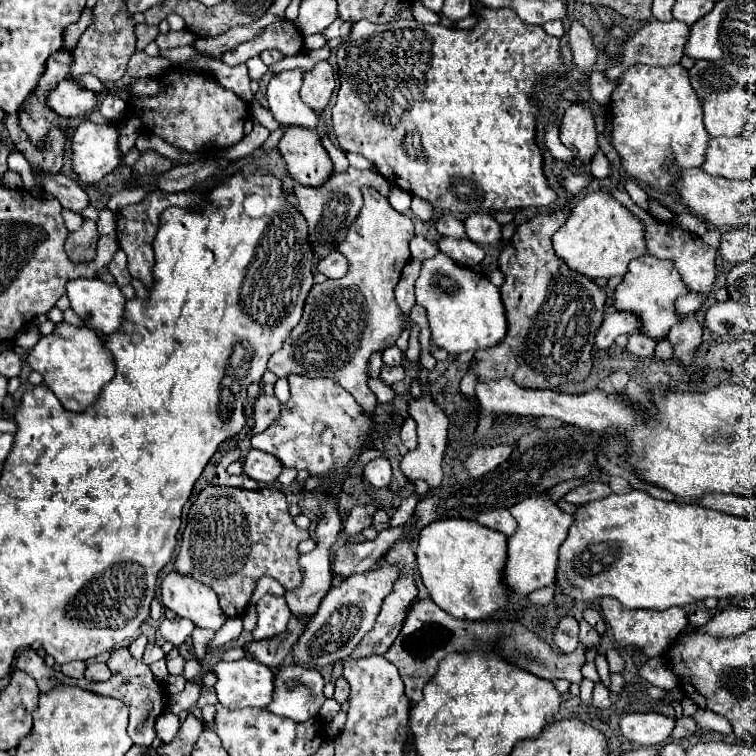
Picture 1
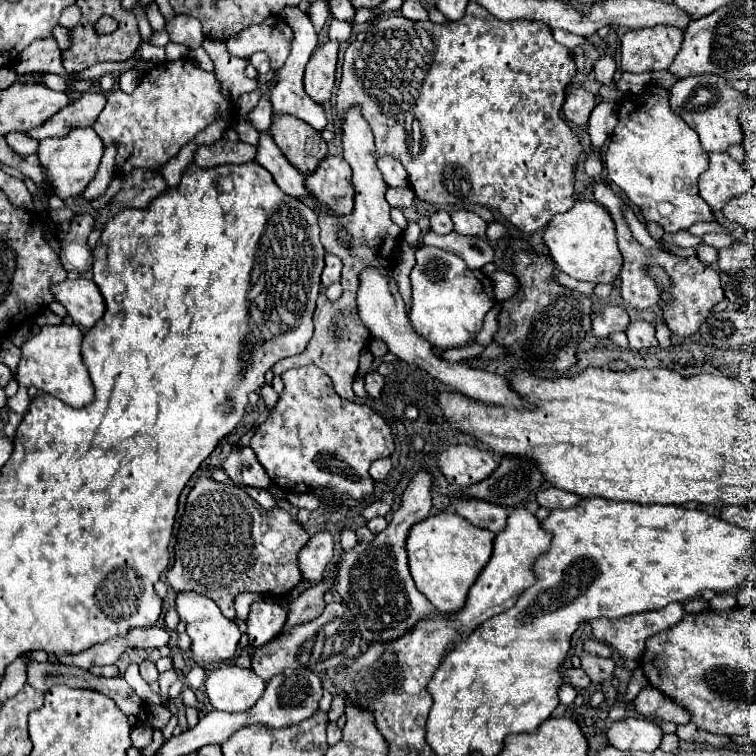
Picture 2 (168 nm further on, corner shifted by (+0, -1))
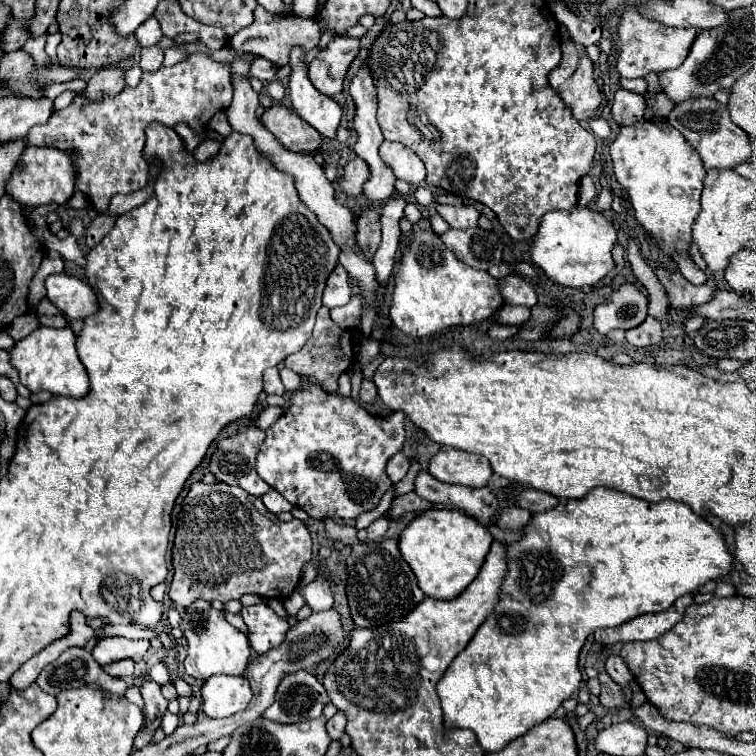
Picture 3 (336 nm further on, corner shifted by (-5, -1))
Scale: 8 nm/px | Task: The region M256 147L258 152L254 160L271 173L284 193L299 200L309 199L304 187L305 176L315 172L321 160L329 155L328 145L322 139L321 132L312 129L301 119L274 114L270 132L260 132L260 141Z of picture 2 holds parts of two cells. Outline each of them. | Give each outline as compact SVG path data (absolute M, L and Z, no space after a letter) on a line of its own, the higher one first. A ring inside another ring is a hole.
M274 114L270 134L287 161L303 176L315 172L321 160L329 155L321 132L301 119Z
M260 132L260 141L256 147L258 152L254 160L271 173L275 183L284 193L299 200L309 199L307 189L304 187L305 176L287 161L270 132Z

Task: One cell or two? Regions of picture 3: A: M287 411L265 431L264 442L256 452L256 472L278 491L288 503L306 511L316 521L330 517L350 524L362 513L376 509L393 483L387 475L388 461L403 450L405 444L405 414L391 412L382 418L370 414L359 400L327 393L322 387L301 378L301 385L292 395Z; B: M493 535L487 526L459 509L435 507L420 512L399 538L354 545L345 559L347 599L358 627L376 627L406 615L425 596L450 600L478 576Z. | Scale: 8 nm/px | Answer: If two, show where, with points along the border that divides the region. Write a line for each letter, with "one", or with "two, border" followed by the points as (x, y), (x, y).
A: one
B: two, border (398, 538), (397, 546), (401, 557), (409, 566), (417, 586), (425, 595)

